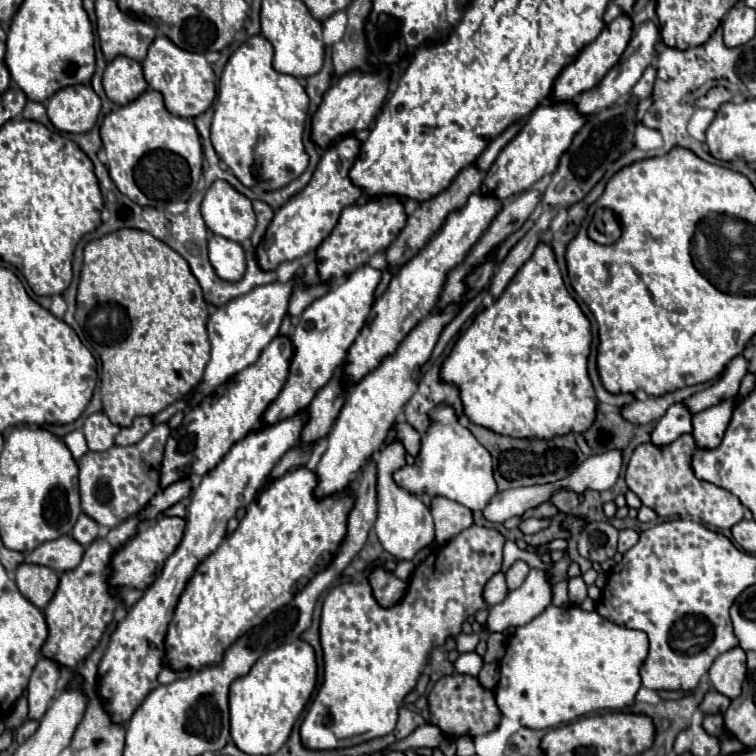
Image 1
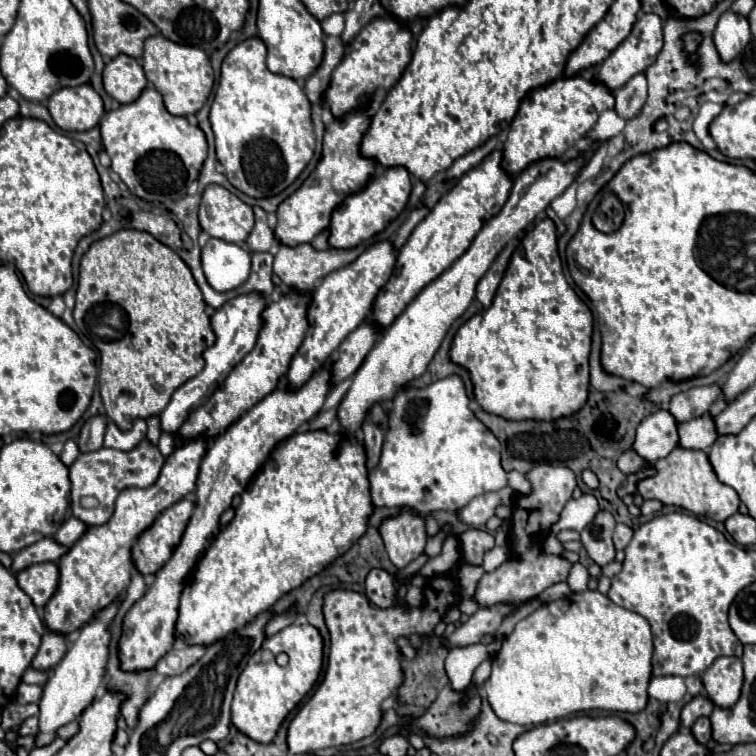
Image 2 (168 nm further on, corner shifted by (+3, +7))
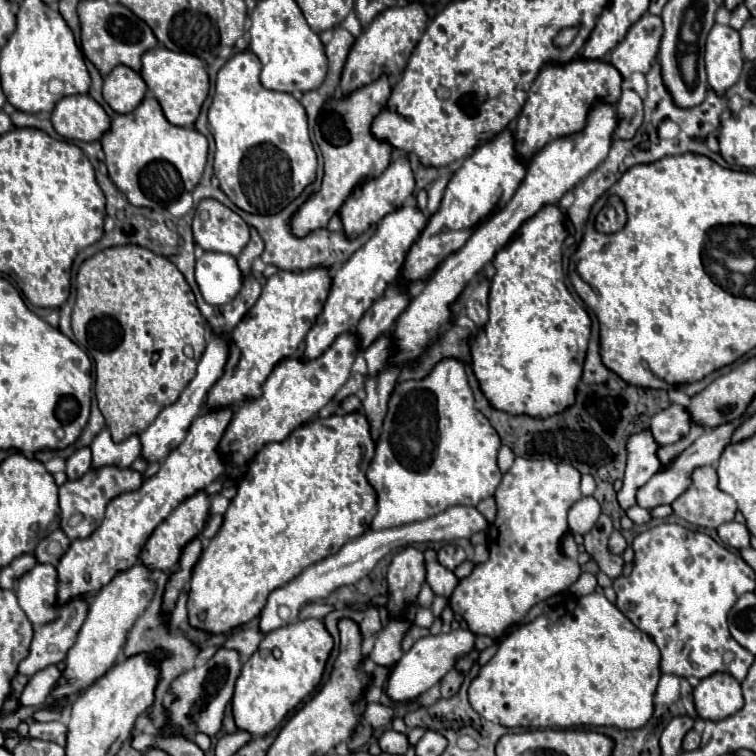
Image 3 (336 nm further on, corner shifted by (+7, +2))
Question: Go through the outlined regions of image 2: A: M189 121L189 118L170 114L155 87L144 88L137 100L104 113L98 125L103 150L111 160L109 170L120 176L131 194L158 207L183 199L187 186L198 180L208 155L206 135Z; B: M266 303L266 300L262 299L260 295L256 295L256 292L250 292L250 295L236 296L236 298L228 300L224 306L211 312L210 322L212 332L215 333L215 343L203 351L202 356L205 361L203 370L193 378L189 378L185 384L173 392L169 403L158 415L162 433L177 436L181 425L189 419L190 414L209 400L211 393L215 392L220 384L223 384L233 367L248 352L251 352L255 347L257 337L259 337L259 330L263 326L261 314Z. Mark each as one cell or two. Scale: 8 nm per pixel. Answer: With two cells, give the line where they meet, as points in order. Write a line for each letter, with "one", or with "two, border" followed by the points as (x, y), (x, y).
A: one
B: one

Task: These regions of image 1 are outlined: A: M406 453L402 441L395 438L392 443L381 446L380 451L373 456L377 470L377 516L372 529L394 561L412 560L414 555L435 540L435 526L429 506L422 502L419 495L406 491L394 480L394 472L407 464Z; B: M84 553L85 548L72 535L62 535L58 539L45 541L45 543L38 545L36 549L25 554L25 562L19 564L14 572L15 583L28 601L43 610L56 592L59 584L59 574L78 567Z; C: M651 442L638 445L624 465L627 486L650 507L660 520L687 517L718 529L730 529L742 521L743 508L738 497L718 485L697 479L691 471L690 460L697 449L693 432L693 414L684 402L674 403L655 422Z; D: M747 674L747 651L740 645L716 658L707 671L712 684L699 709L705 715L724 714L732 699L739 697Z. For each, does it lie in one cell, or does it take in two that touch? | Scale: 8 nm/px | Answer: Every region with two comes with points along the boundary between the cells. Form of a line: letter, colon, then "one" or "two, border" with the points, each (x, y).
A: one
B: two, border (25, 562), (42, 564), (58, 574)
C: two, border (690, 434), (681, 434), (671, 442), (661, 445), (650, 442)
D: two, border (710, 687), (712, 686), (725, 694), (730, 700)

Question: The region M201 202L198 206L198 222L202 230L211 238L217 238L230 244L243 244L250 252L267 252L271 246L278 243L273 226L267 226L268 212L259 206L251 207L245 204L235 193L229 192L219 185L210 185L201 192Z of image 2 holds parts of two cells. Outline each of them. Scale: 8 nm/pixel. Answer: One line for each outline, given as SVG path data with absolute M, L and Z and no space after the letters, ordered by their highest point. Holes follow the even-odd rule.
M210 185L201 192L198 222L211 238L230 244L243 244L254 227L254 210L235 193L219 185Z
M255 206L254 210L254 227L253 231L249 233L249 237L245 239L245 247L250 252L267 252L271 250L271 246L278 243L273 226L267 226L267 218L270 218L268 212L263 208Z

